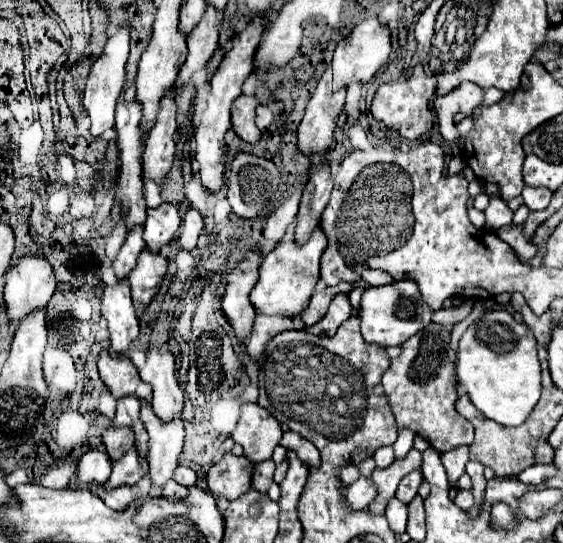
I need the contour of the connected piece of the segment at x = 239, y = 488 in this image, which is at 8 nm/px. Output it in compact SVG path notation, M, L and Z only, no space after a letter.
M232 452L224 454L220 462L212 464L206 472L208 490L214 496L224 496L228 500L240 498L250 490L254 466L244 456L234 456Z

